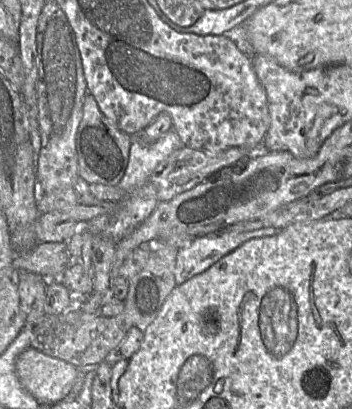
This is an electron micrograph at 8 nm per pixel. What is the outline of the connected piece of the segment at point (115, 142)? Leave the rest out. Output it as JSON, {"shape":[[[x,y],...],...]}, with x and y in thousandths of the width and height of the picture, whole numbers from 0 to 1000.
{"shape":[[[247,227],[233,267],[233,293],[216,330],[222,428],[239,452],[332,455],[349,435],[369,381],[375,333],[335,313],[284,269],[259,227]]]}

